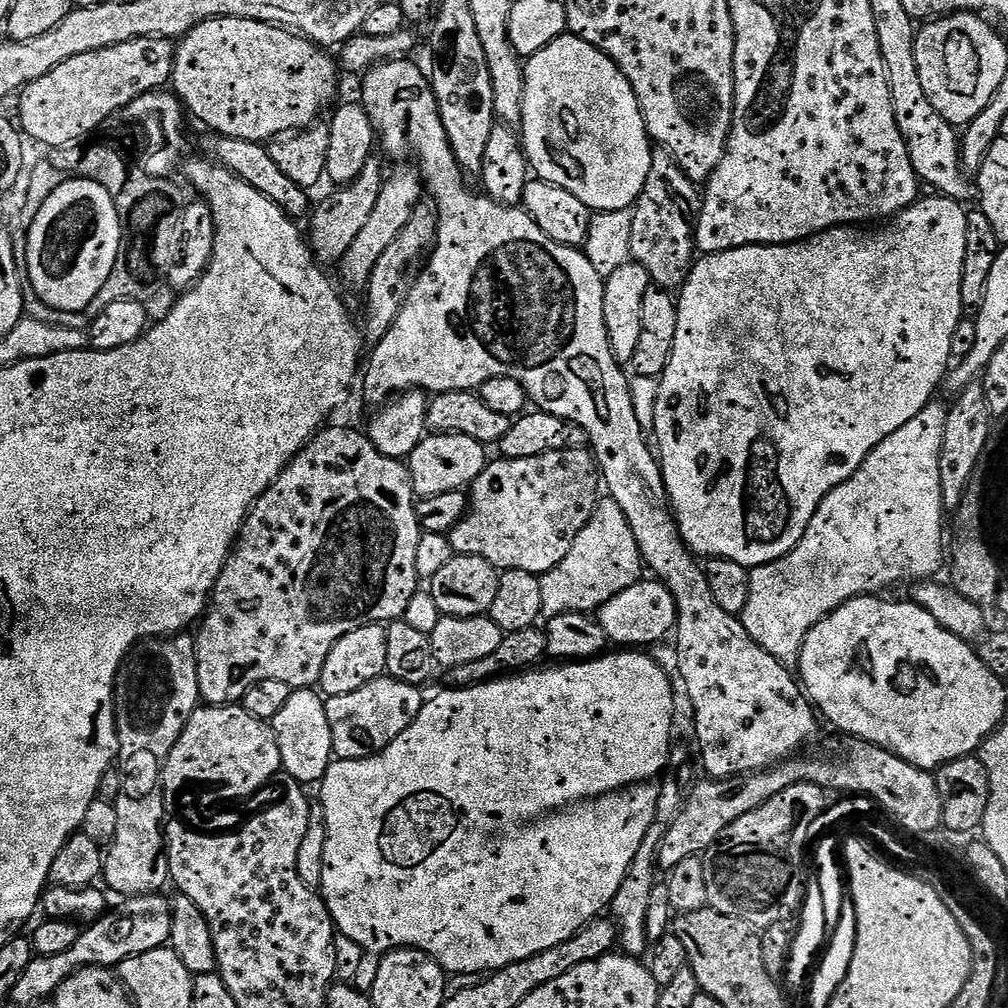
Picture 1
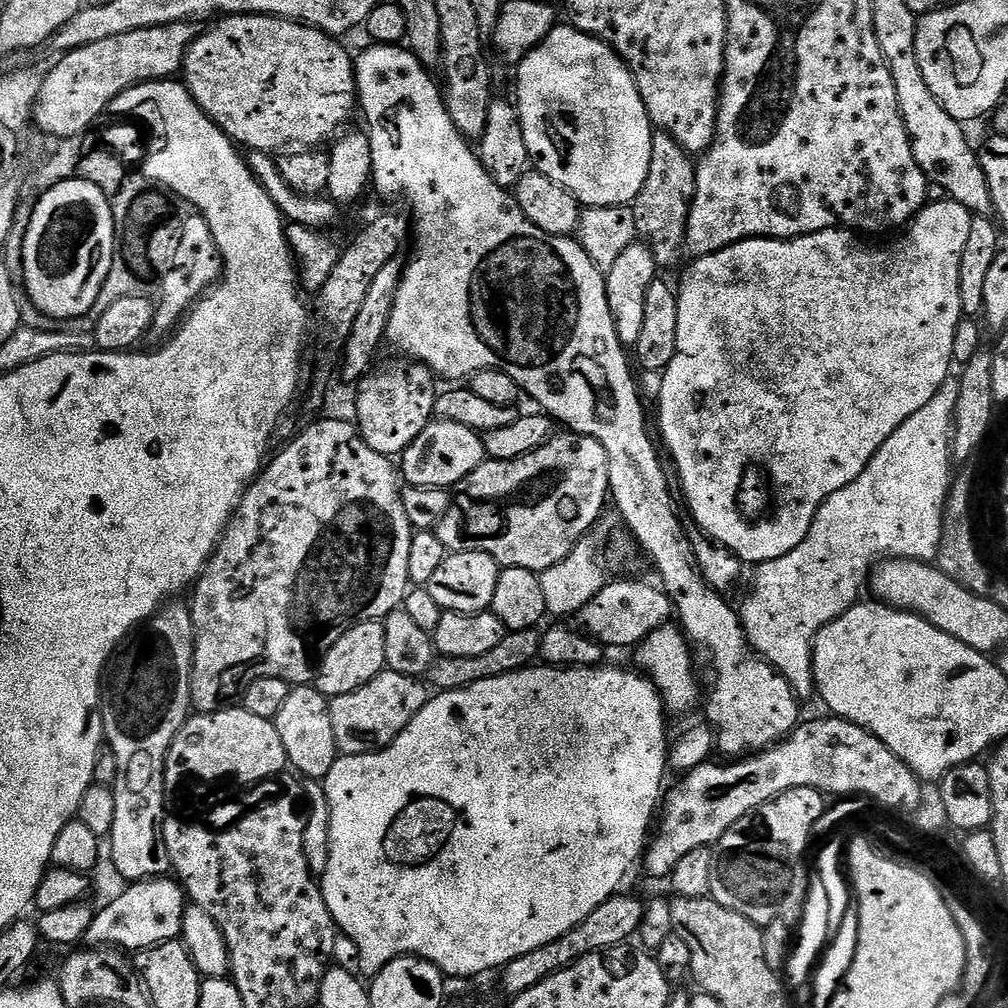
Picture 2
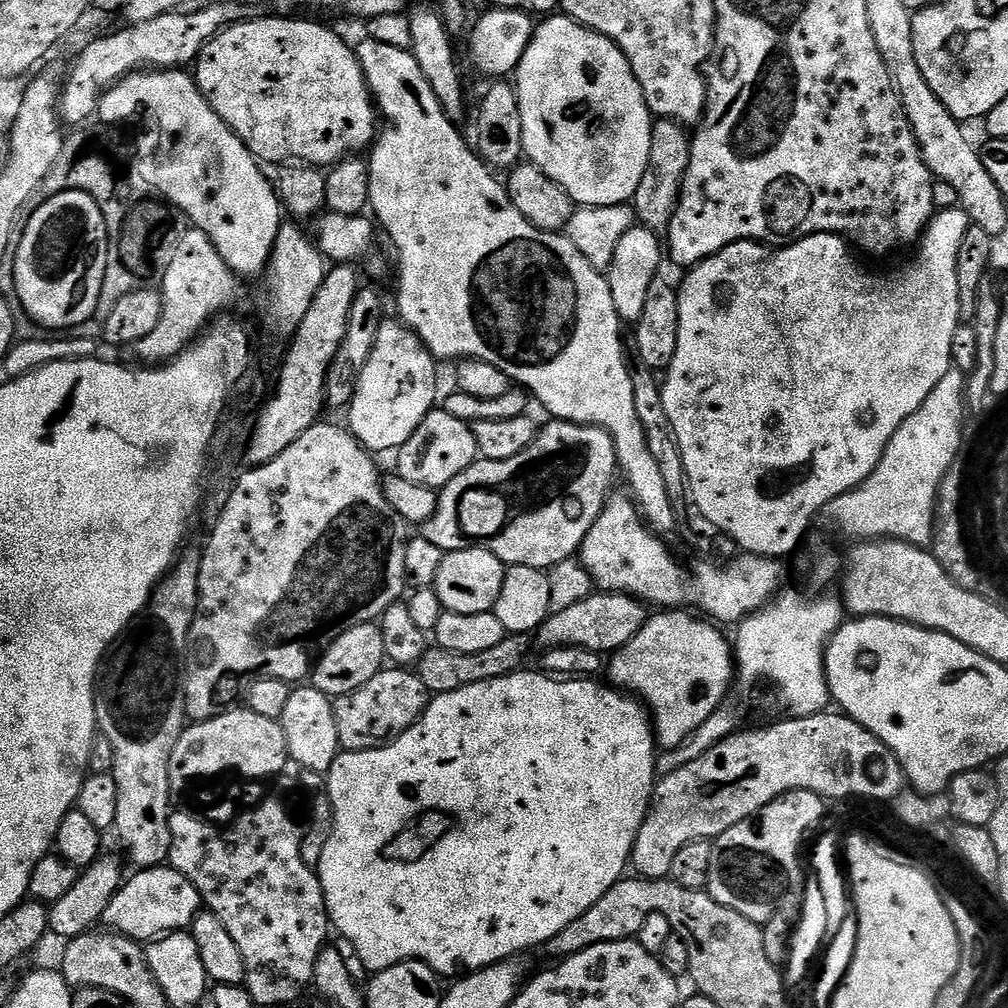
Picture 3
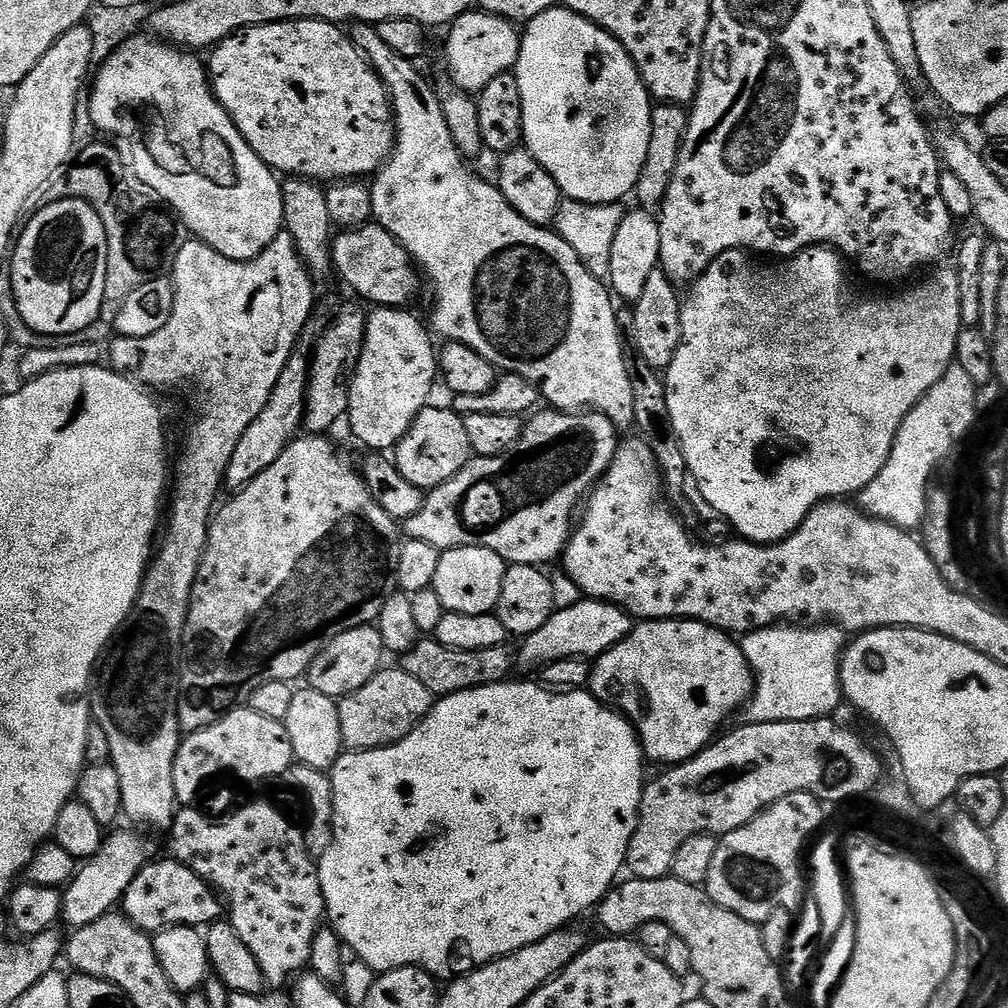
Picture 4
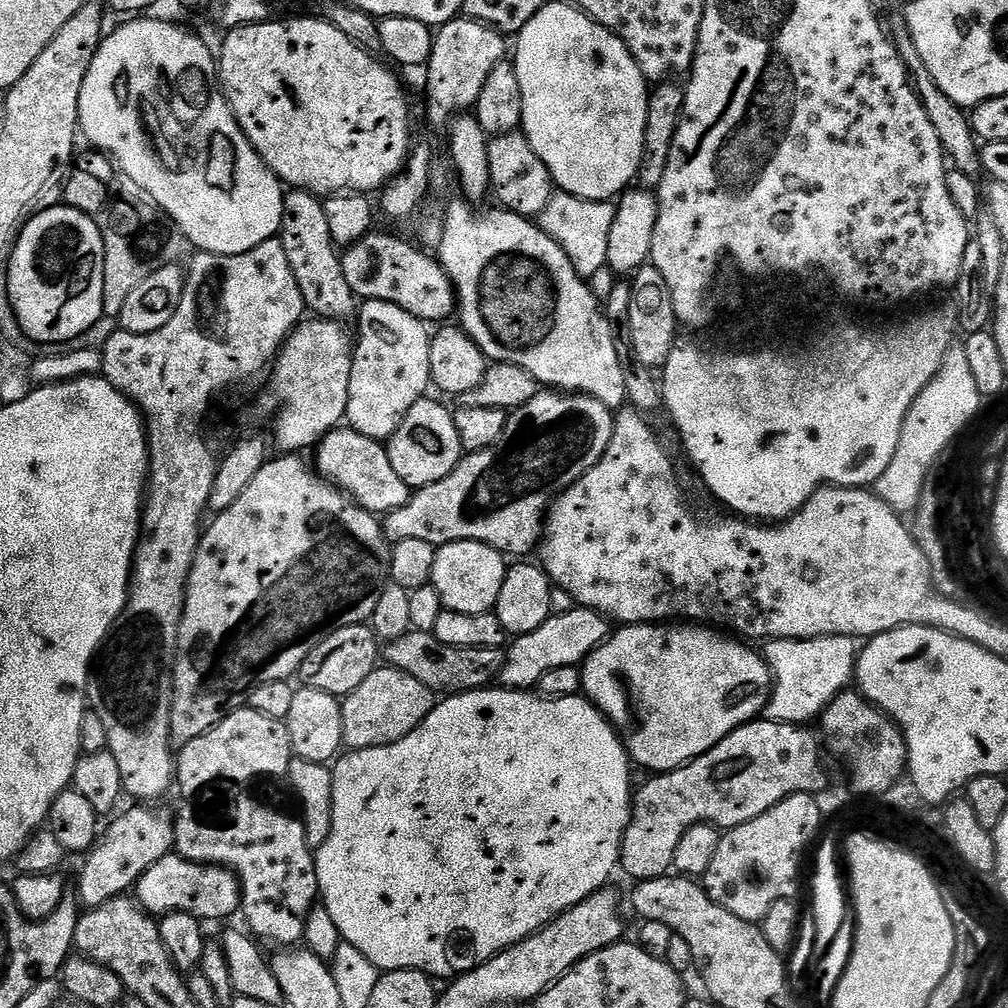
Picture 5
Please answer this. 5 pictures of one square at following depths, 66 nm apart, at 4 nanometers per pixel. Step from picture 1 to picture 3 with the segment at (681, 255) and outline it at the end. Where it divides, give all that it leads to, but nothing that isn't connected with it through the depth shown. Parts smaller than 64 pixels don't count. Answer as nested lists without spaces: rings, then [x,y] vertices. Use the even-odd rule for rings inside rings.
[[[657,119],[650,134],[650,158],[646,162],[646,174],[642,174],[642,182],[638,182],[638,190],[632,195],[631,205],[636,210],[637,221],[643,227],[657,234],[667,233],[670,222],[674,218],[674,210],[680,201],[682,182],[686,178],[686,170],[690,166],[690,150],[692,142],[690,132],[685,125],[673,120]]]

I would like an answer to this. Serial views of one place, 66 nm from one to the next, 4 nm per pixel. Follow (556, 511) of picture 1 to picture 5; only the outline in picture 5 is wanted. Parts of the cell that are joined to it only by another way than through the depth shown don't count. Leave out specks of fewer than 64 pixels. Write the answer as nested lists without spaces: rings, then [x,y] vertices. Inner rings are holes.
[[[540,390],[526,406],[508,412],[508,421],[498,438],[486,450],[467,453],[460,465],[442,482],[434,482],[413,491],[412,496],[398,510],[383,517],[384,533],[389,542],[419,538],[434,545],[450,542],[482,542],[508,558],[524,558],[527,552],[535,553],[546,531],[546,517],[552,501],[582,474],[586,474],[606,454],[612,437],[613,409],[607,408],[598,398],[579,392]]]

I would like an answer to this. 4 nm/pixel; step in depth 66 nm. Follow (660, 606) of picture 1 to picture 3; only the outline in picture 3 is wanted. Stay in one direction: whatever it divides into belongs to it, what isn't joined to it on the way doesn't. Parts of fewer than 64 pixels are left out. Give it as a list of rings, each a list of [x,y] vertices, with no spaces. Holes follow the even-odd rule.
[[[600,592],[586,597],[582,602],[574,602],[574,606],[569,606],[567,610],[549,616],[548,621],[536,629],[534,640],[544,650],[578,646],[601,654],[611,654],[626,646],[626,642],[630,642],[634,634],[642,630],[649,615],[649,609],[642,600],[636,600],[633,596]]]

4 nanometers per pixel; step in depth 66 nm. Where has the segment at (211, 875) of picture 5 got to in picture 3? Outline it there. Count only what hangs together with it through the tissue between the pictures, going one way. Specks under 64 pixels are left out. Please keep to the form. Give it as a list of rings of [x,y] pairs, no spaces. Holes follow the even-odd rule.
[[[171,866],[141,868],[133,873],[121,883],[110,906],[106,906],[104,911],[103,923],[111,931],[137,942],[151,942],[170,932],[191,929],[202,911],[202,901],[190,878]]]

